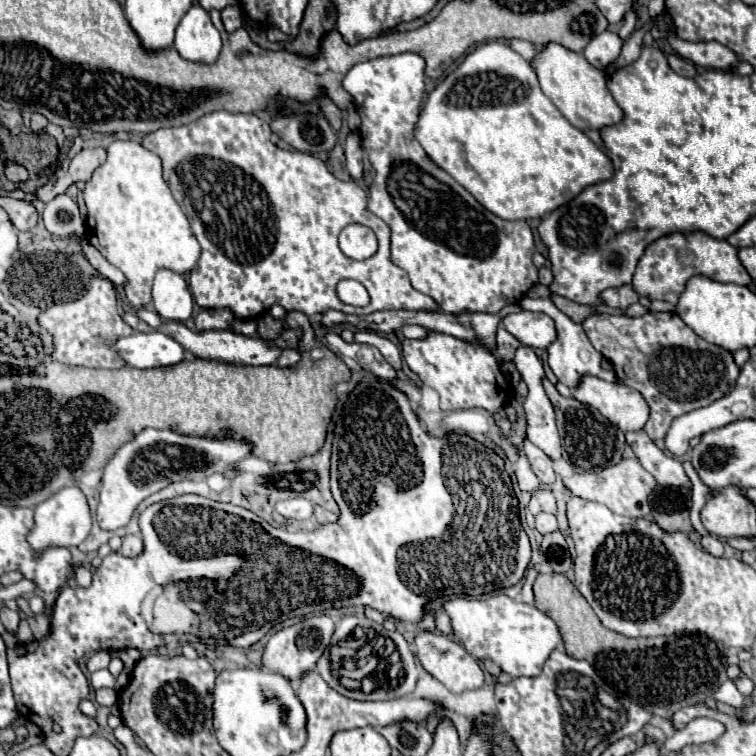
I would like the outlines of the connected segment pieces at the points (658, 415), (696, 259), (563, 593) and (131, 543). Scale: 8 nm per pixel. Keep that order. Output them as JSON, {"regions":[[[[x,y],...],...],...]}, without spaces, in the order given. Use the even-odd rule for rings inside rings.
{"regions":[[[[594,313],[584,323],[584,331],[592,345],[612,363],[614,373],[620,383],[636,389],[650,405],[650,419],[644,427],[648,437],[653,441],[663,440],[672,425],[672,421],[684,413],[706,407],[716,399],[724,397],[736,383],[740,369],[736,367],[732,353],[704,341],[698,337],[676,313],[644,313],[642,317],[626,317],[626,315],[600,315]]],[[[702,231],[694,233],[670,233],[656,241],[652,241],[644,255],[638,259],[634,277],[632,277],[632,289],[642,297],[648,297],[650,301],[670,301],[678,303],[678,297],[682,295],[686,281],[694,275],[702,275],[708,279],[716,279],[718,283],[736,283],[736,285],[748,285],[752,283],[746,269],[742,267],[738,259],[738,247],[730,245],[726,239],[714,239]]],[[[538,575],[534,581],[536,607],[552,617],[560,629],[566,645],[566,653],[576,659],[588,661],[596,673],[612,687],[620,697],[628,697],[644,707],[666,707],[672,705],[678,687],[686,693],[706,695],[718,681],[718,667],[722,665],[720,647],[706,635],[674,635],[654,639],[630,639],[620,633],[612,633],[600,621],[580,591],[572,585],[566,575]]],[[[126,535],[120,551],[126,557],[136,557],[136,555],[142,553],[142,549],[144,549],[144,541],[142,541],[140,535]]]]}

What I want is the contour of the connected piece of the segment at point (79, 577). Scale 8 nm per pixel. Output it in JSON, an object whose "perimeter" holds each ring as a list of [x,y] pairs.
{"perimeter":[[[76,567],[76,571],[74,571],[74,581],[76,581],[76,585],[80,585],[80,587],[88,587],[88,585],[92,583],[92,573],[90,573],[90,569],[86,569],[86,567]]]}

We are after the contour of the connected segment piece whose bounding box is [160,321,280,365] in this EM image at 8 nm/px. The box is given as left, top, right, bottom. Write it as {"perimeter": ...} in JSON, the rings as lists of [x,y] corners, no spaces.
{"perimeter":[[[164,321],[160,331],[170,335],[172,339],[176,339],[180,345],[184,345],[186,351],[190,351],[190,353],[194,353],[202,359],[216,359],[216,361],[236,363],[236,365],[276,365],[276,361],[280,357],[280,347],[268,345],[268,341],[262,339],[262,337],[246,337],[246,335],[240,335],[232,329],[196,333],[196,331],[190,331],[180,321]]]}

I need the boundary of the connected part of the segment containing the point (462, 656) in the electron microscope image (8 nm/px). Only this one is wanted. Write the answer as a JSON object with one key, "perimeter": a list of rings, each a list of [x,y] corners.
{"perimeter":[[[422,631],[414,637],[414,653],[420,667],[436,677],[446,689],[452,693],[464,693],[468,689],[480,689],[484,685],[484,673],[478,665],[478,661],[456,641],[452,641],[446,635],[434,633],[434,631]]]}

